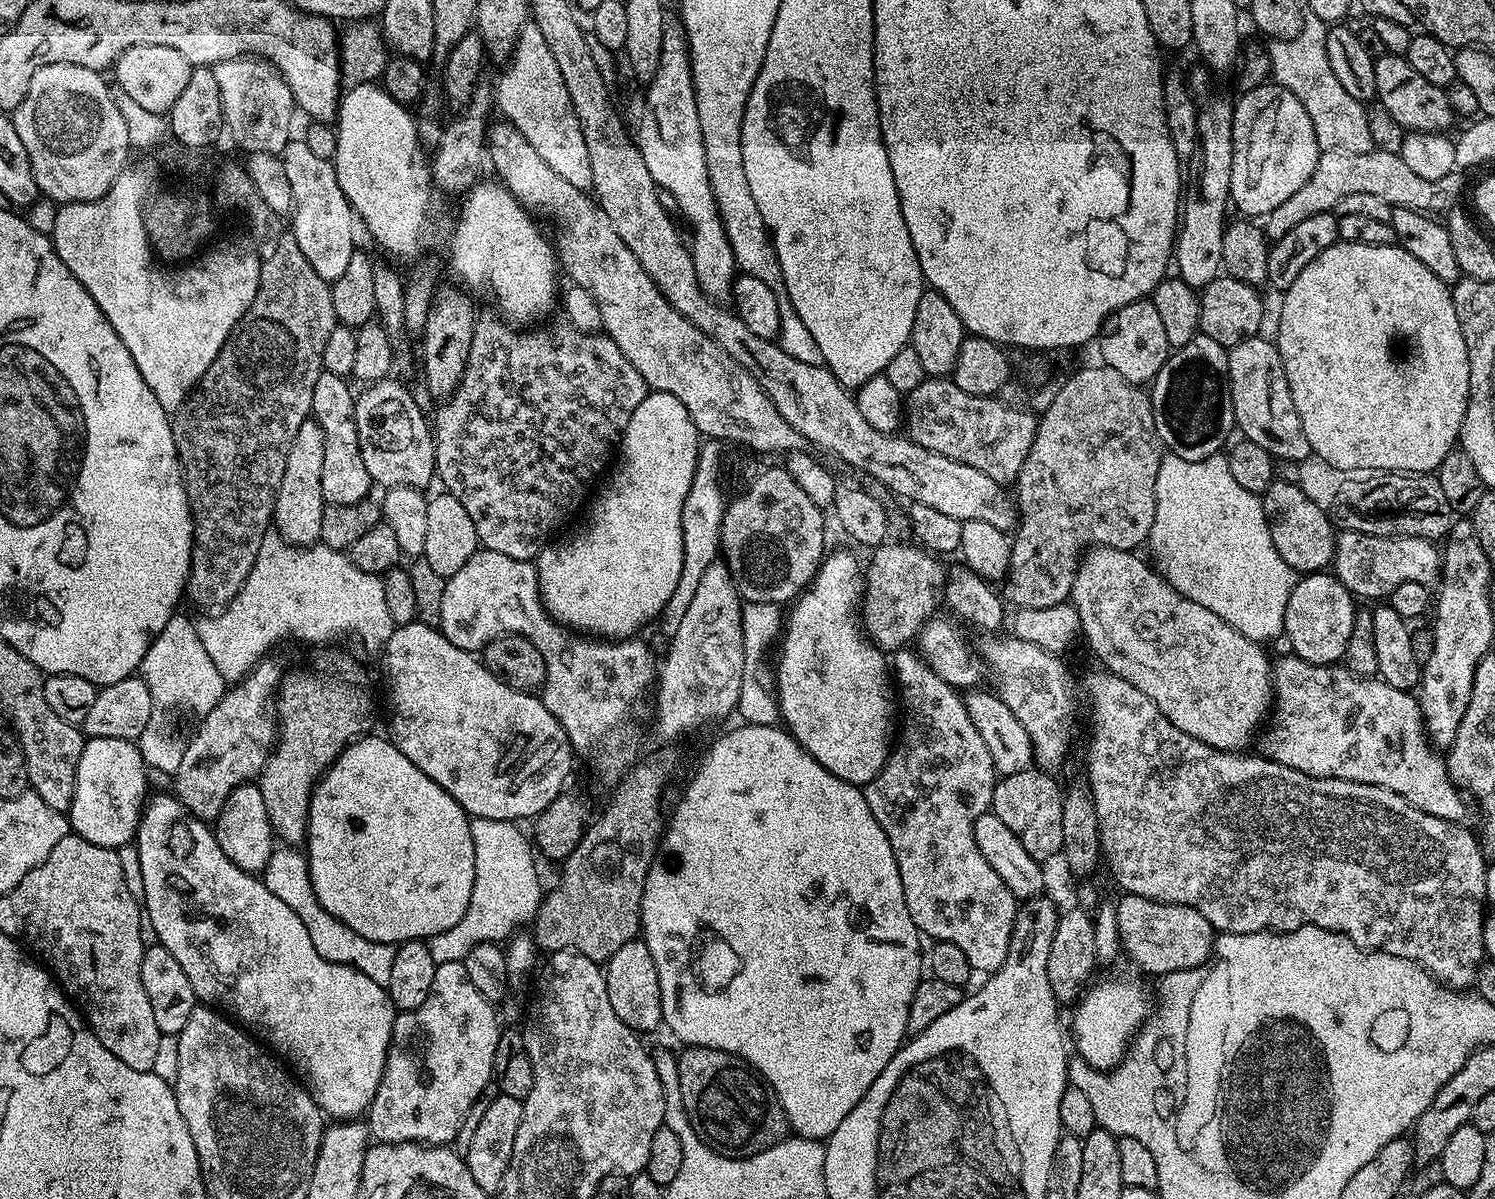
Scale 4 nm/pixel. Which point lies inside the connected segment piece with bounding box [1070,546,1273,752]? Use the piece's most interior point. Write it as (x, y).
(1215, 684)

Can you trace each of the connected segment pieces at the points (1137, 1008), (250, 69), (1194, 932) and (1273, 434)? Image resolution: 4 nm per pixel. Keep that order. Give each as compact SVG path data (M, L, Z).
M1108 976L1094 984L1075 1001L1071 1009L1073 1012L1070 1036L1071 1039L1072 1036L1076 1039L1075 1055L1081 1056L1089 1069L1108 1072L1120 1063L1120 1059L1128 1051L1132 1037L1148 1019L1150 996L1149 993L1148 996L1144 993L1142 985L1135 984L1132 980L1123 980L1120 976Z
M239 56L212 68L218 82L221 100L222 128L228 136L244 151L244 154L283 153L288 141L293 139L292 112L294 105L290 88L280 77L280 73L259 56Z
M1124 894L1121 897L1115 901L1120 947L1123 955L1129 956L1142 971L1159 978L1208 963L1214 952L1214 929L1202 914L1198 914L1198 910L1141 896Z
M1257 334L1228 348L1228 389L1234 406L1236 428L1243 439L1258 442L1258 446L1262 446L1262 450L1266 450L1276 460L1304 462L1307 456L1313 455L1313 451L1310 442L1306 442L1302 418L1298 418L1298 410L1294 410L1294 398L1290 394L1280 350L1271 339L1263 340L1262 337Z

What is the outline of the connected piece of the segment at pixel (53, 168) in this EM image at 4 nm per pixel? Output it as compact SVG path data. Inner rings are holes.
M73 64L42 66L42 70L38 70L34 74L34 78L30 78L30 90L26 90L26 98L22 98L22 102L16 107L16 111L11 113L14 130L18 130L18 138L22 138L22 146L26 146L26 158L30 158L30 170L36 187L47 199L57 205L90 202L102 198L110 190L110 186L114 181L119 178L120 173L125 171L127 164L124 163L128 160L128 152L130 153L128 135L126 134L126 121L122 119L122 110L118 110L113 89L110 84L110 89L108 89L108 84L103 80L104 78L101 73L86 70L86 66L74 66Z

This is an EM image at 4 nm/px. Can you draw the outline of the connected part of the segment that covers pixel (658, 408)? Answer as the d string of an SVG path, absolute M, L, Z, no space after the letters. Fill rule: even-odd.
M652 390L638 402L638 410L634 410L620 438L620 461L608 485L591 497L592 505L590 500L584 521L569 536L545 544L534 561L540 595L553 620L581 634L615 642L635 637L643 624L659 617L682 576L682 506L690 492L690 482L694 482L701 443L700 431L674 394Z

